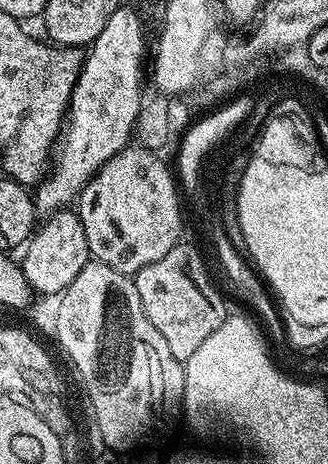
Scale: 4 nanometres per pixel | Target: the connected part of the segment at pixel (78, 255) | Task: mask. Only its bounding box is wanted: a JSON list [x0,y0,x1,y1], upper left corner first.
[21,208,92,298]

